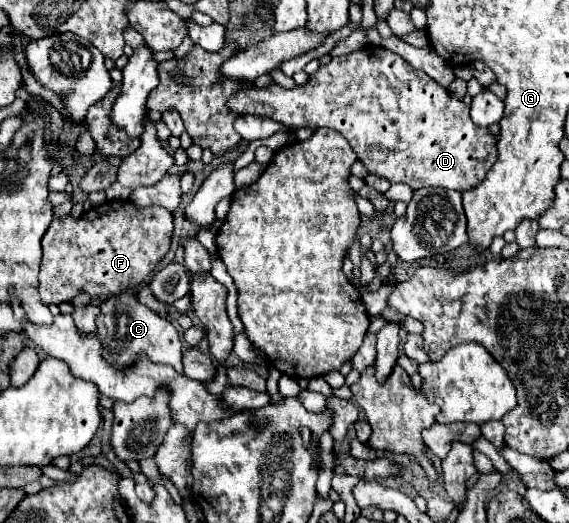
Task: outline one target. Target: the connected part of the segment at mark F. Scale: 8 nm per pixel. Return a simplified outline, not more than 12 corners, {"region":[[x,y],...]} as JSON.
{"region":[[160,205],[52,219],[42,303],[144,285],[170,251]]}

